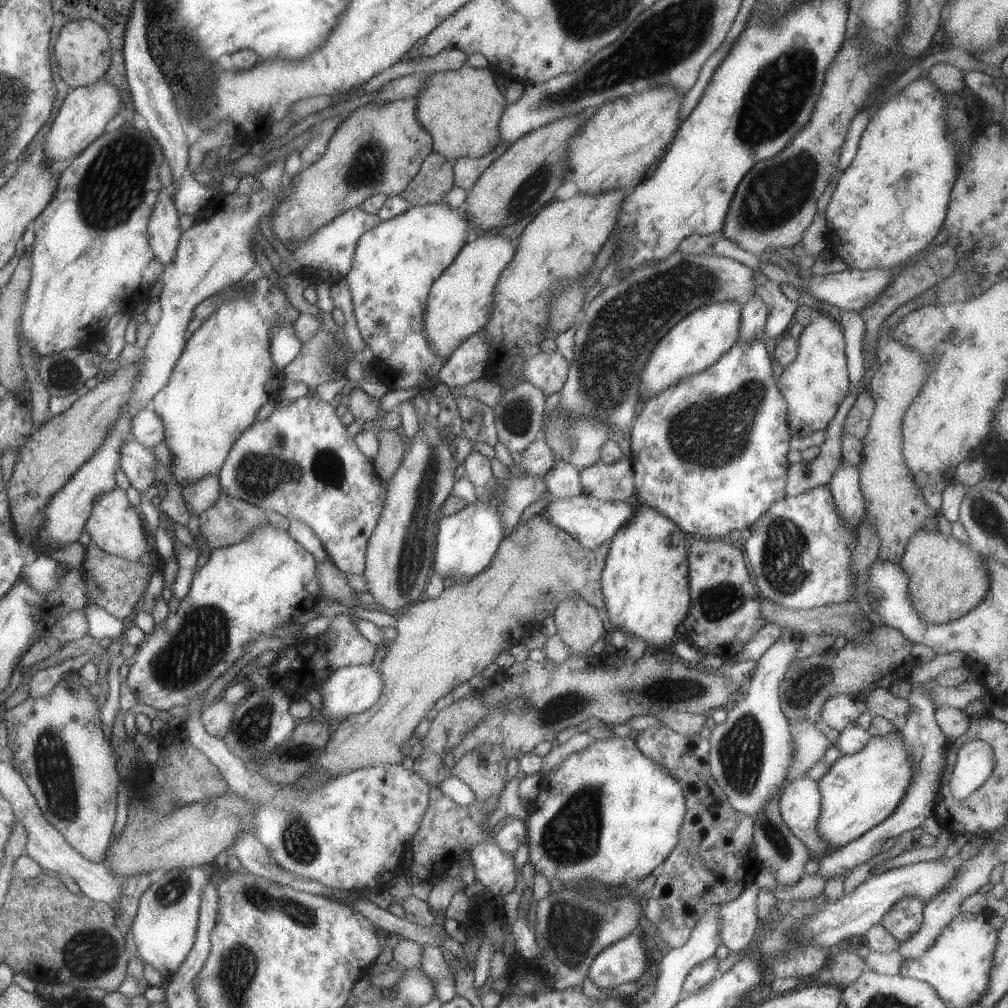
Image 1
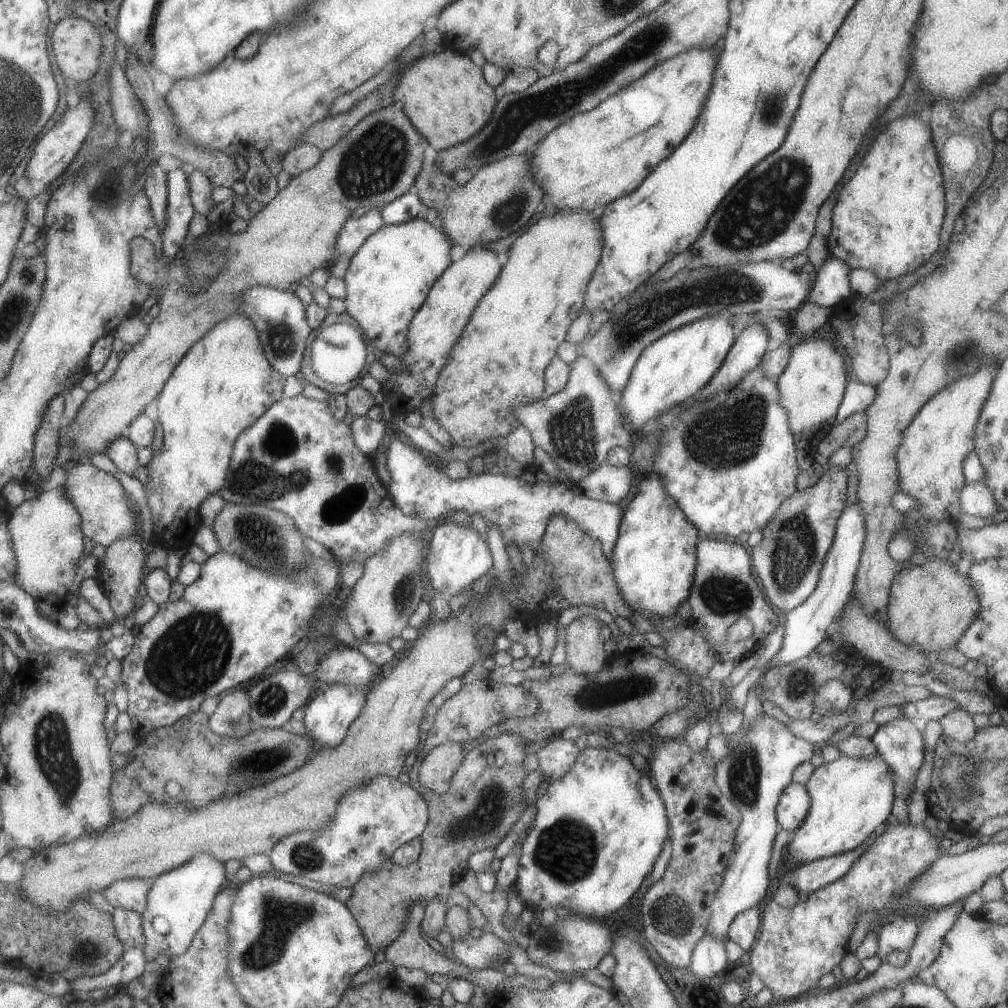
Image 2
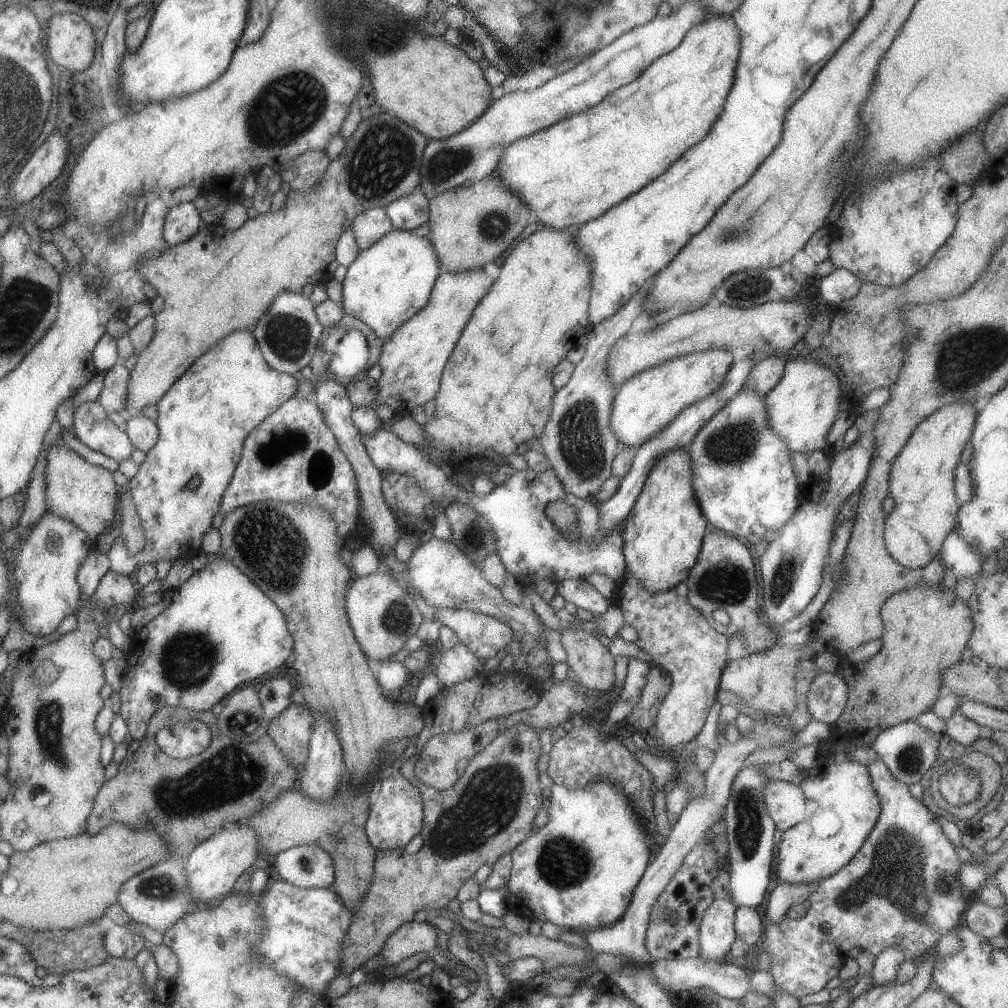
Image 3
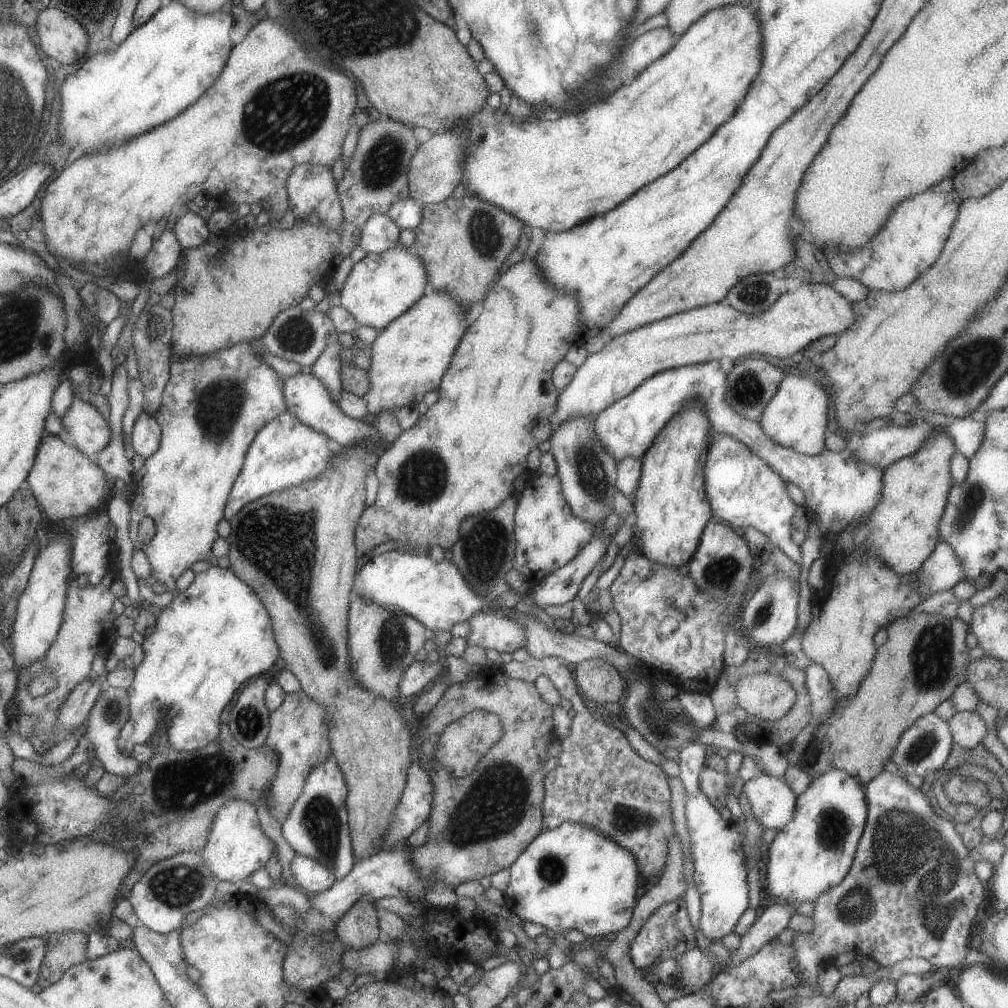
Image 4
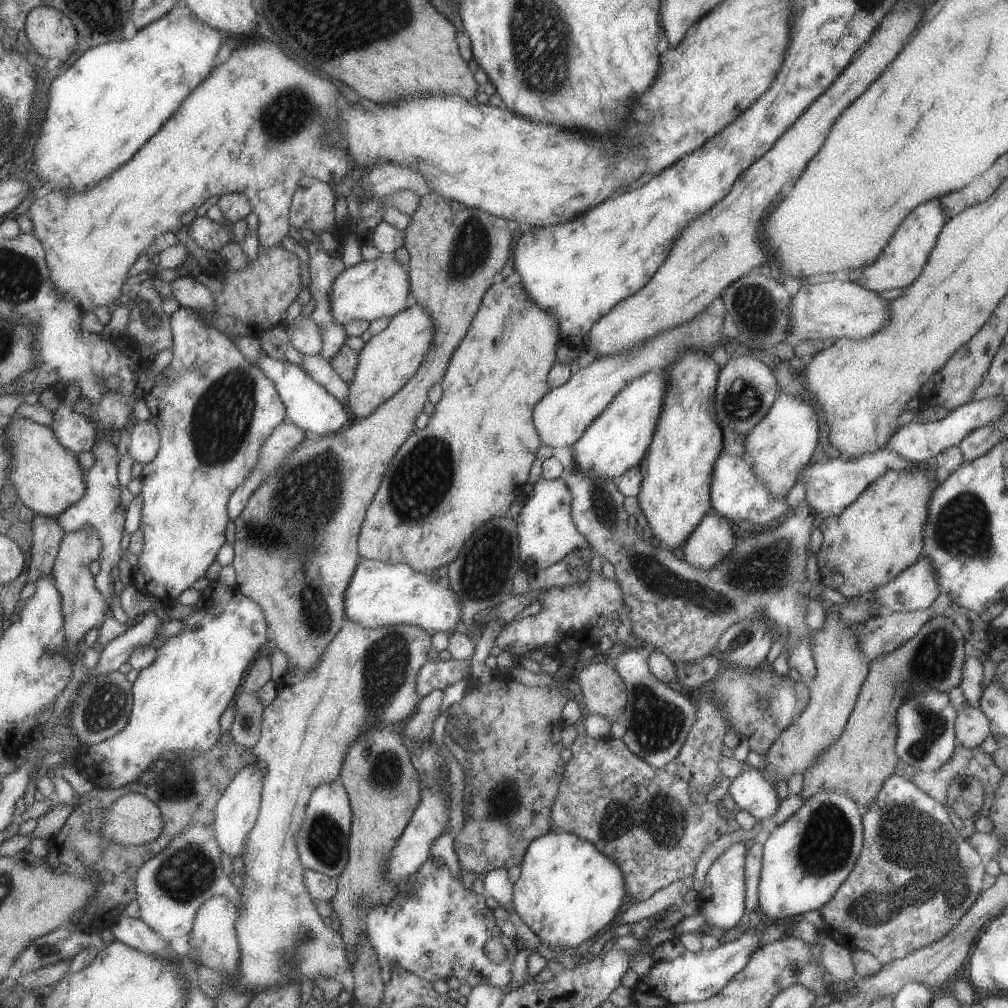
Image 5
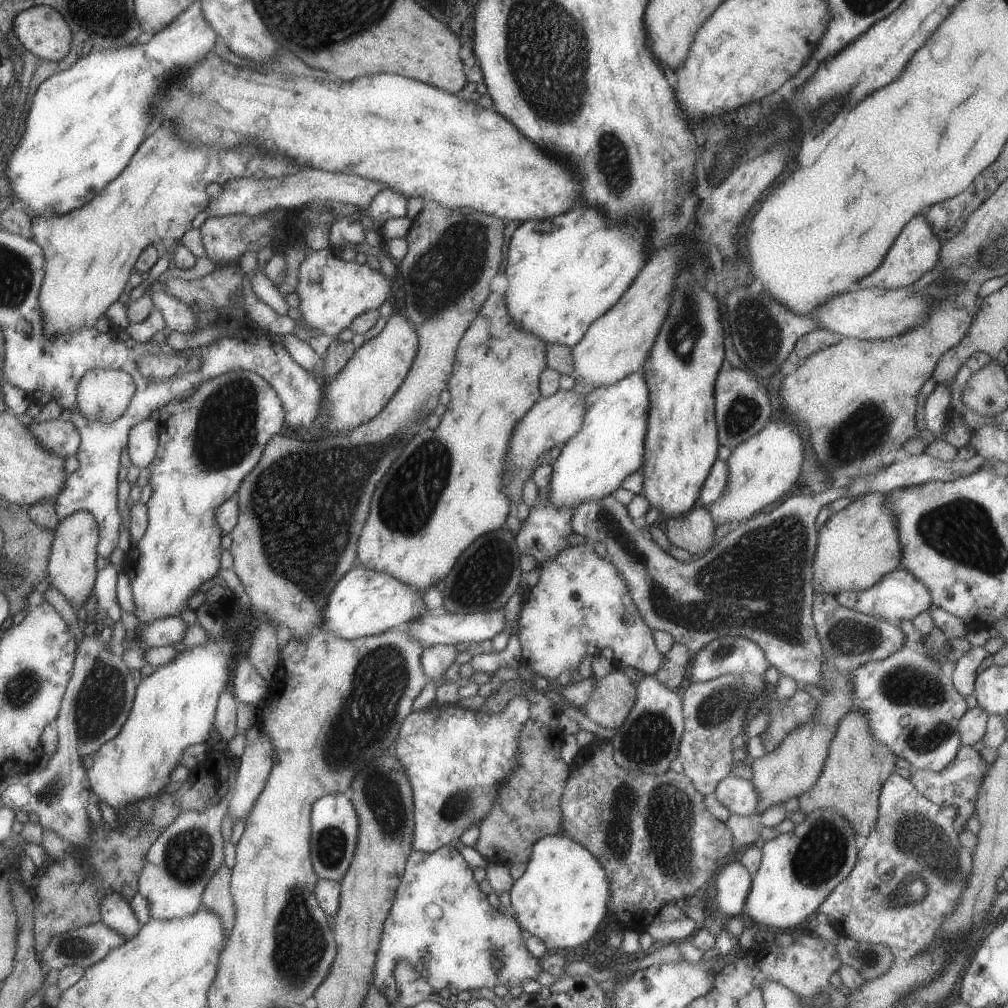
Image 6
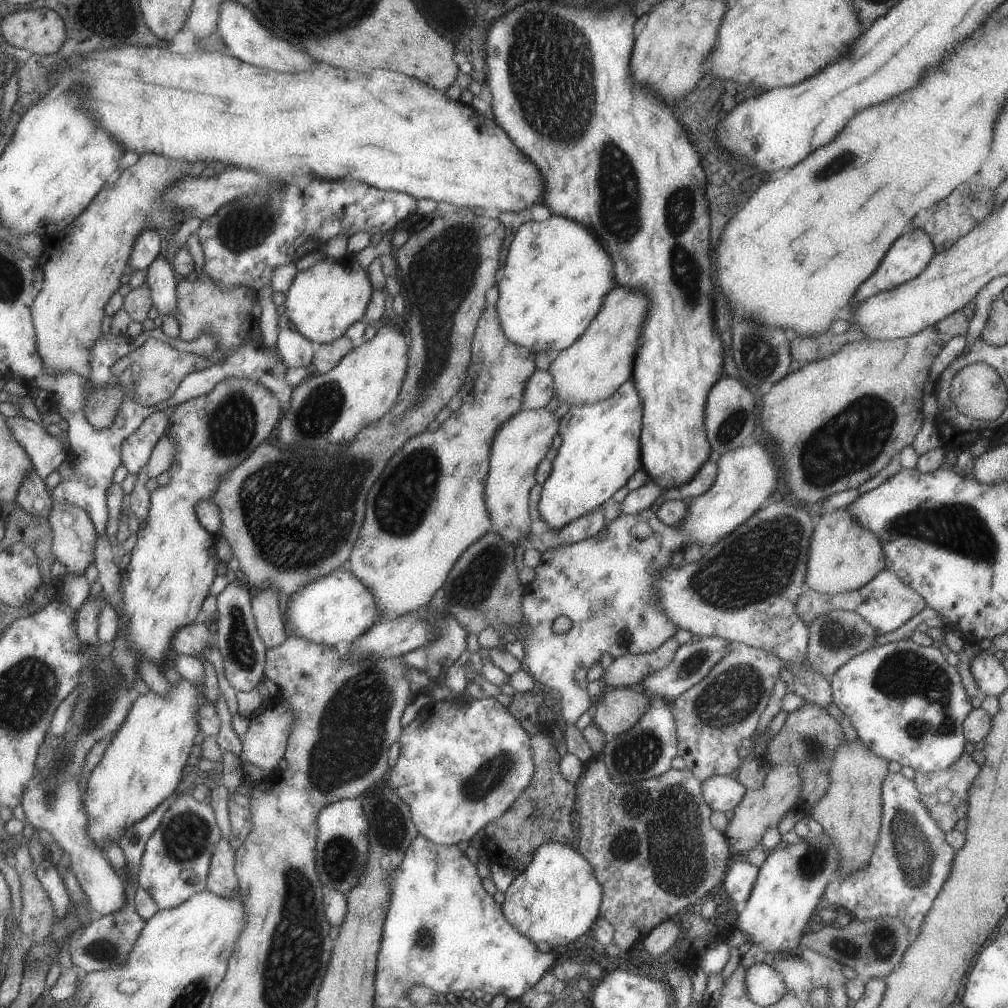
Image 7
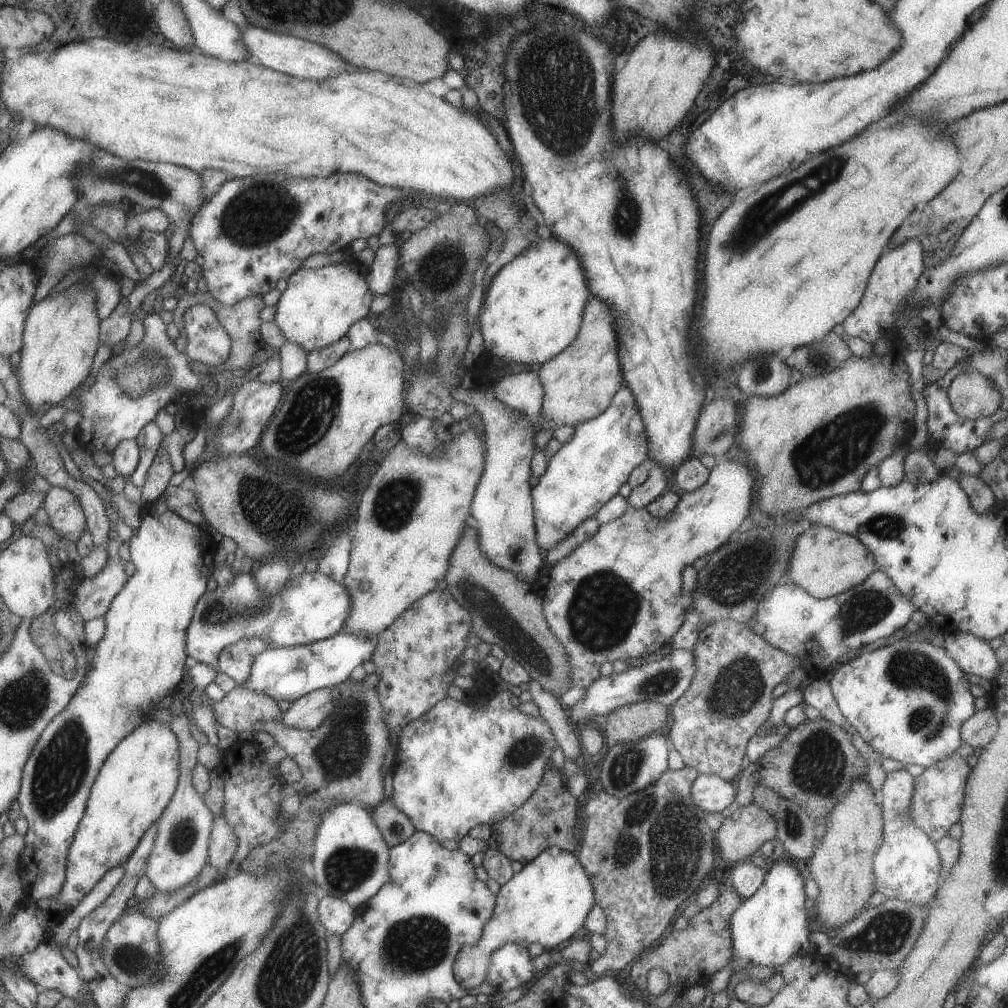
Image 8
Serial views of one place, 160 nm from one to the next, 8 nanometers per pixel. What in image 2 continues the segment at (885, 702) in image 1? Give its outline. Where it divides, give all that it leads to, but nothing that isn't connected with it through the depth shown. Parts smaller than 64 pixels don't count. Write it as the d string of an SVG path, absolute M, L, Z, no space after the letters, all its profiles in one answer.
M929 695L926 699L905 703L901 706L903 716L909 719L922 732L928 720L938 721L942 716L961 708L951 697L946 695Z

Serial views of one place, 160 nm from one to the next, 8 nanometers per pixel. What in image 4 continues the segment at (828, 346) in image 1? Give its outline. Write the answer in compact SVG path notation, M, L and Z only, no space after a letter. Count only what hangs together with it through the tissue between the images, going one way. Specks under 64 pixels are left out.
M784 376L777 386L773 398L767 402L760 420L759 427L775 444L795 452L815 456L825 449L824 436L827 428L827 388L822 387L813 378L801 376Z

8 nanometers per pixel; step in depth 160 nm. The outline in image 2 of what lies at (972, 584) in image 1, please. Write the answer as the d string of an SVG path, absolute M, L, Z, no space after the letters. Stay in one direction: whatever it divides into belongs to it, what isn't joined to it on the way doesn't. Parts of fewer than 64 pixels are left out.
M929 559L922 565L900 570L893 577L886 613L886 627L892 637L915 649L935 656L938 651L953 648L971 626L979 610L971 580L960 574L948 561Z

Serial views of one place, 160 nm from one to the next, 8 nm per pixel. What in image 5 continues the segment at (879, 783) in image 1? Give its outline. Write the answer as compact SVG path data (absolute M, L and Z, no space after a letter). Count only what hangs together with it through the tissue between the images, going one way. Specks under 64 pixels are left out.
M821 790L803 804L791 816L779 824L770 826L768 838L763 844L760 859L760 880L757 888L758 913L765 921L775 922L787 916L799 916L810 910L819 910L853 869L862 848L861 812L857 804L845 792Z

